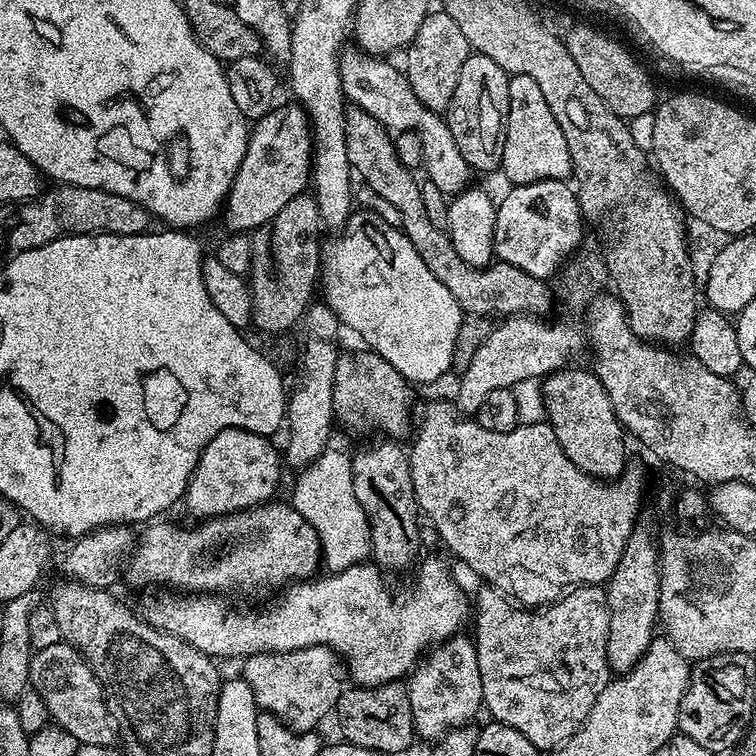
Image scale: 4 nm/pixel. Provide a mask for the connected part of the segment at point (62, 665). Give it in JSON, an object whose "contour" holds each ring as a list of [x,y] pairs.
{"contour":[[[63,642],[33,651],[28,678],[31,687],[42,694],[51,723],[62,730],[70,730],[81,744],[103,744],[112,746],[117,743],[118,729],[112,719],[108,703],[104,700],[104,687],[84,661],[84,655],[71,644]]]}

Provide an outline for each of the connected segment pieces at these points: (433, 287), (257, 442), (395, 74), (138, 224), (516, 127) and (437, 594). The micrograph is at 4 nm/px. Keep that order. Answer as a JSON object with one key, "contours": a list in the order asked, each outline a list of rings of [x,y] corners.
{"contours":[[[[356,210],[335,240],[336,245],[329,252],[327,249],[322,260],[322,292],[324,288],[323,299],[334,310],[341,325],[345,329],[353,328],[371,351],[386,358],[386,362],[413,385],[432,384],[449,375],[462,309],[422,262],[402,228],[390,225],[373,212]]],[[[227,428],[226,430],[222,430],[209,444],[207,444],[207,446],[203,448],[203,450],[200,451],[200,457],[196,463],[195,470],[192,471],[192,477],[188,483],[188,489],[184,492],[184,499],[182,501],[183,507],[188,507],[189,514],[196,516],[195,518],[211,518],[214,516],[224,516],[227,512],[240,512],[243,508],[254,508],[258,504],[271,501],[273,497],[275,497],[272,495],[275,494],[276,487],[280,484],[280,464],[282,468],[281,453],[278,451],[278,448],[276,452],[276,448],[272,443],[273,441],[269,439],[269,437],[260,436],[257,432],[248,432],[245,428]]],[[[345,47],[340,53],[340,80],[344,84],[344,95],[353,105],[359,106],[370,115],[376,117],[389,131],[395,133],[416,131],[422,138],[422,154],[424,155],[423,171],[426,179],[434,182],[439,190],[447,194],[455,194],[469,187],[474,170],[466,162],[458,142],[454,142],[454,134],[450,130],[447,119],[441,113],[425,108],[417,99],[407,75],[383,57],[371,57],[359,51],[357,47]]],[[[60,184],[52,186],[52,189],[41,191],[40,195],[27,201],[19,209],[20,217],[16,225],[8,232],[8,244],[13,253],[25,252],[31,248],[42,246],[46,242],[54,242],[60,236],[69,234],[114,234],[115,236],[138,236],[149,231],[150,213],[138,202],[130,202],[130,198],[122,198],[118,194],[110,194],[106,190],[94,190],[83,188],[73,184]]],[[[526,74],[508,78],[508,124],[504,128],[504,149],[500,168],[509,185],[533,184],[539,180],[567,181],[572,176],[570,149],[562,127],[554,118],[542,86]]],[[[423,560],[415,569],[416,584],[400,588],[397,592],[388,589],[384,581],[385,573],[375,563],[365,562],[341,572],[293,582],[279,593],[281,596],[269,608],[260,608],[257,612],[231,612],[224,605],[225,597],[220,594],[168,594],[172,596],[164,596],[160,600],[154,623],[164,632],[182,638],[202,654],[213,658],[247,658],[263,652],[293,652],[299,648],[325,644],[333,648],[346,665],[353,685],[372,688],[375,684],[388,684],[391,680],[403,681],[429,649],[457,635],[463,629],[460,627],[464,619],[470,616],[469,597],[468,600],[464,597],[451,570],[440,560]]]]}

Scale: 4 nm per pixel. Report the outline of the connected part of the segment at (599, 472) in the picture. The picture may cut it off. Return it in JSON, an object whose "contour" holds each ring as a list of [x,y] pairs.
{"contour":[[[569,366],[543,377],[544,400],[548,403],[546,420],[551,424],[566,458],[570,458],[570,462],[574,462],[574,466],[578,466],[586,474],[608,482],[617,476],[623,476],[626,471],[626,433],[620,419],[614,414],[606,386],[602,386],[595,371],[585,368]]]}

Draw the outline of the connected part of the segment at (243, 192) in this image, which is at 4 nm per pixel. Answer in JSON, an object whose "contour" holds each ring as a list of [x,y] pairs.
{"contour":[[[291,103],[285,108],[273,107],[271,112],[255,121],[251,129],[242,166],[238,166],[236,180],[222,205],[222,217],[228,230],[261,228],[286,206],[286,202],[309,187],[314,163],[312,126],[308,113],[299,103]]]}

